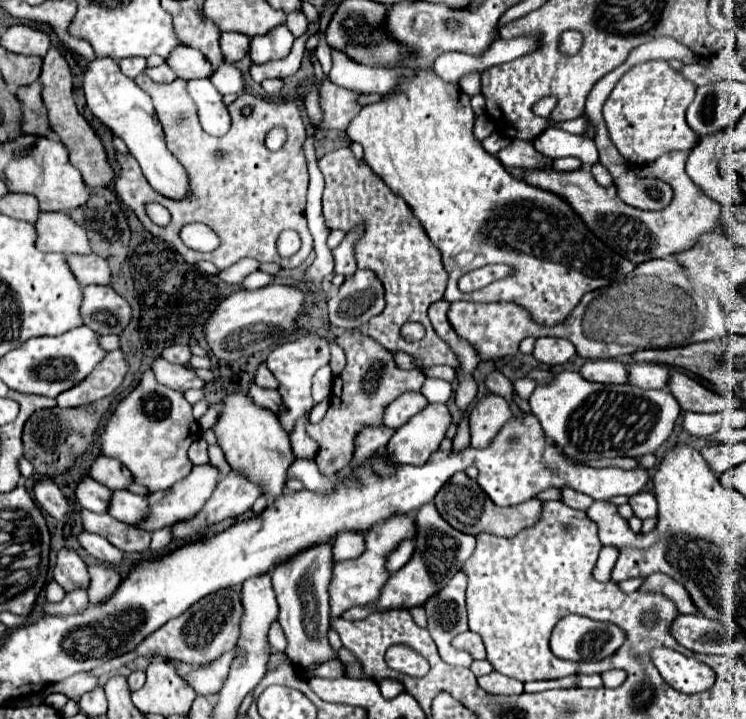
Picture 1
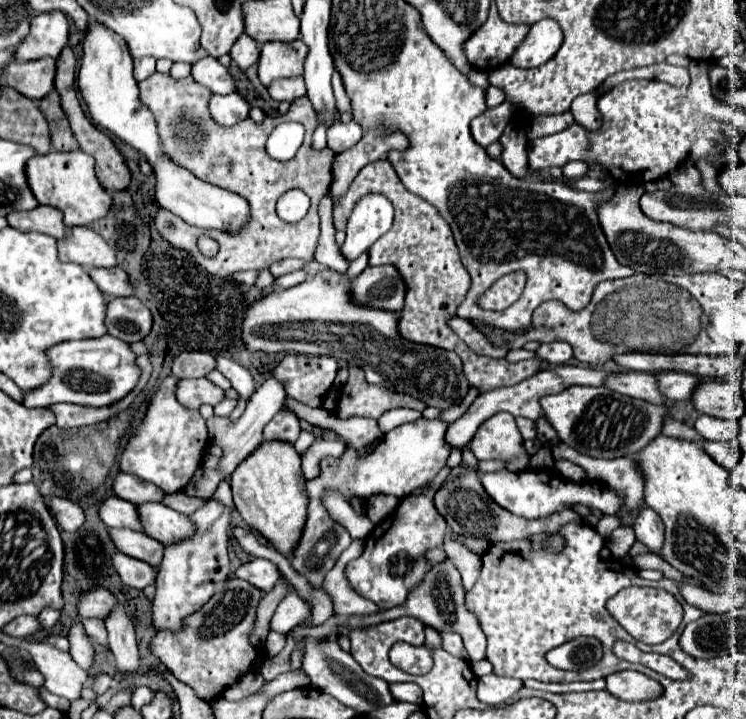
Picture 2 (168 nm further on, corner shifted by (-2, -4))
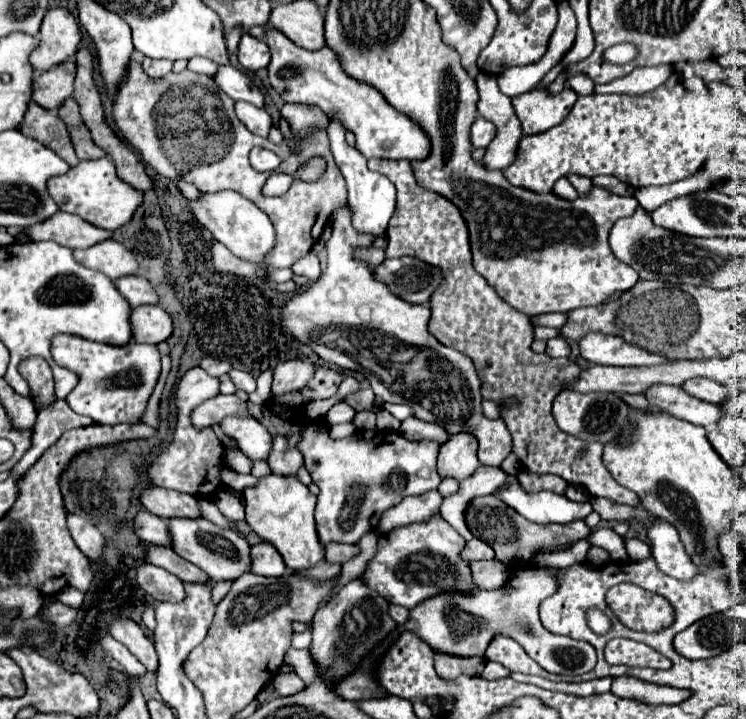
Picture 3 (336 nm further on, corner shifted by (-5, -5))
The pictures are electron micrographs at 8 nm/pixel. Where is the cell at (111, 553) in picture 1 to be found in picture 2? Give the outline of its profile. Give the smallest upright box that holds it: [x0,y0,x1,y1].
[115,553,157,589]

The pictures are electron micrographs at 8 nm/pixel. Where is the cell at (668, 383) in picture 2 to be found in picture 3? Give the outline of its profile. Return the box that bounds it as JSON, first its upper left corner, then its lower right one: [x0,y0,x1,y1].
[682,378,730,404]

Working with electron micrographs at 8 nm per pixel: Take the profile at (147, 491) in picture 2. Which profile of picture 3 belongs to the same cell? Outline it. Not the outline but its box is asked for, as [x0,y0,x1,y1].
[138,486,198,518]

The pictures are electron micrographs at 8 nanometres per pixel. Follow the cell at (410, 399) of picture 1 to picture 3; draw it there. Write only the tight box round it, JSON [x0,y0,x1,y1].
[376,410,400,432]

